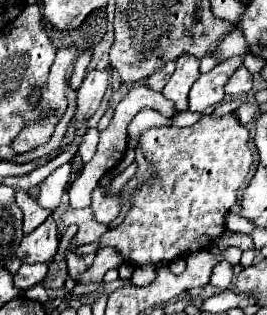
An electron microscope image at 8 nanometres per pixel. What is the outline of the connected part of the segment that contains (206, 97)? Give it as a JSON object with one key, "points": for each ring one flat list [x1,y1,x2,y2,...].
{"points":[[245,55,234,56,219,63,213,71,201,75,189,93,191,111,207,111,209,107,221,103,225,97,224,87,233,72,243,65]]}

